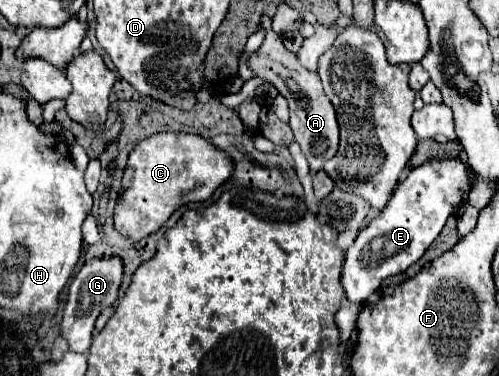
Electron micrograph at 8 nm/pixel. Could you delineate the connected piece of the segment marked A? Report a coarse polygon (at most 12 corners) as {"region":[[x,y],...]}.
{"region":[[272,30],[248,58],[288,100],[294,138],[318,172],[338,148],[336,112],[318,74]]}

